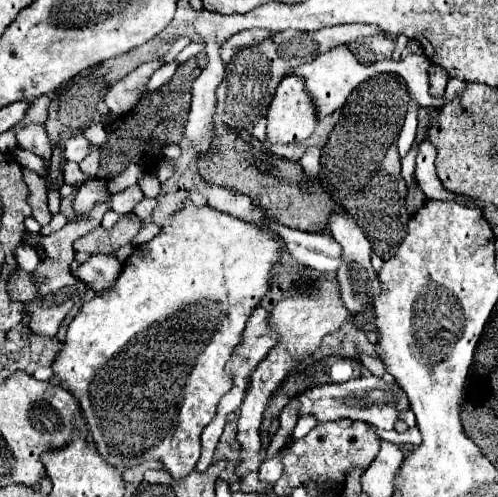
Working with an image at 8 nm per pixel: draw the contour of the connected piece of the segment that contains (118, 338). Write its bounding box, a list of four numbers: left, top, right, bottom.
[52,201,286,479]

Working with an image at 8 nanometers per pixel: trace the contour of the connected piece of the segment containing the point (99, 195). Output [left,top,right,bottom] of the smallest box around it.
[72,179,110,215]

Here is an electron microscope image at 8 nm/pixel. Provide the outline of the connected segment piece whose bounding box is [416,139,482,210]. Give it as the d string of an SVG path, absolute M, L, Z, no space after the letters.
M424 139L420 143L420 151L418 151L418 157L416 157L416 179L418 179L420 187L422 187L422 191L426 193L426 197L434 200L454 200L482 210L472 200L461 194L448 193L442 187L442 183L440 183L440 179L436 175L436 169L434 169L434 159L436 159L434 145L428 139Z

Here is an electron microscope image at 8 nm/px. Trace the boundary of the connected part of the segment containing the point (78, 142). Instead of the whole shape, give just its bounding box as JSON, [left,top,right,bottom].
[64,137,90,163]

